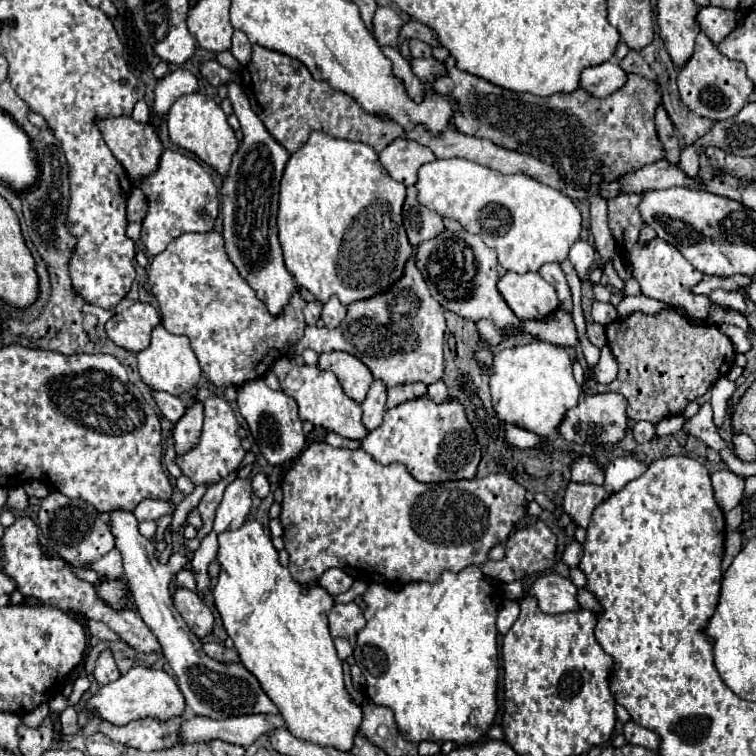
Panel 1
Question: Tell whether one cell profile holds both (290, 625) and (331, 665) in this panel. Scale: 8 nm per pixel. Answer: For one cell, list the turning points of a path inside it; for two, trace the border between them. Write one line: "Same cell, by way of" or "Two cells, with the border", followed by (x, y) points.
Same cell, by way of (321, 650)

